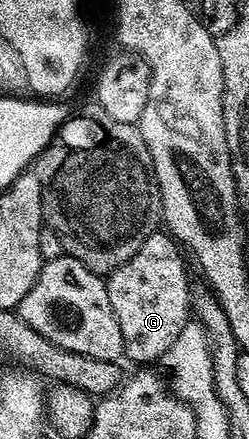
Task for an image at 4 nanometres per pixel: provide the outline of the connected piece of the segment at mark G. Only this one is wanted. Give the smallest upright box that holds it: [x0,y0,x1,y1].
[105,232,192,364]

